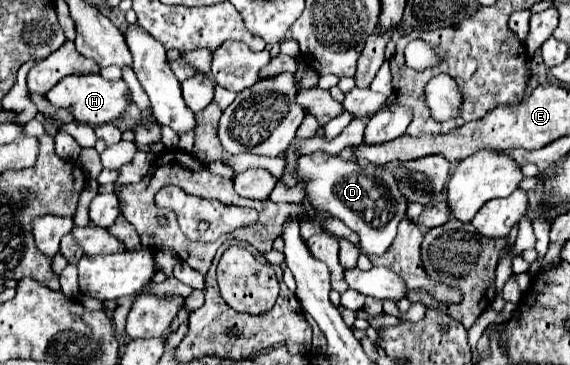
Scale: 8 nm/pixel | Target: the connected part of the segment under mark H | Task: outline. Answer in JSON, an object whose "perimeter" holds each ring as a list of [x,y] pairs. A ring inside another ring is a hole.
{"perimeter":[[[89,73],[89,75],[71,75],[67,79],[61,79],[57,83],[57,87],[53,87],[47,93],[47,99],[57,105],[57,107],[69,107],[73,111],[73,117],[77,121],[83,123],[91,123],[91,125],[101,125],[101,123],[111,123],[115,121],[123,111],[127,111],[127,107],[133,103],[129,97],[129,89],[127,83],[123,79],[117,81],[107,81],[97,73]]]}

